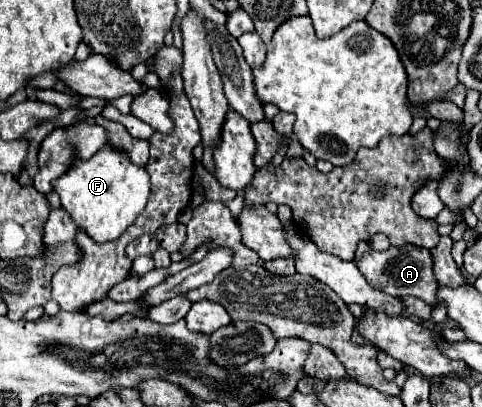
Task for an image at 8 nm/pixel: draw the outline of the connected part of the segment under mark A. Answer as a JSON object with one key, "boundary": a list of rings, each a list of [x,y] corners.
{"boundary":[[[389,247],[387,251],[369,251],[365,253],[365,257],[357,263],[359,271],[367,277],[367,281],[371,285],[375,285],[375,289],[385,289],[387,293],[393,293],[395,297],[419,297],[429,305],[435,305],[437,299],[437,277],[433,273],[433,255],[429,249],[413,249],[413,251],[401,251],[399,247]]]}

